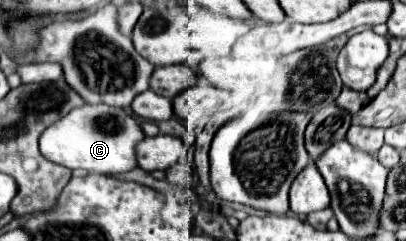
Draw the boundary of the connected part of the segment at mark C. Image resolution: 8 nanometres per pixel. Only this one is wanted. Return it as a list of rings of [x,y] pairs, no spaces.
[[[84,104],[74,112],[68,112],[58,124],[46,128],[40,136],[40,152],[54,164],[62,164],[70,170],[82,168],[92,174],[124,174],[138,166],[136,144],[146,136],[140,124],[124,112],[124,108],[108,104]]]

